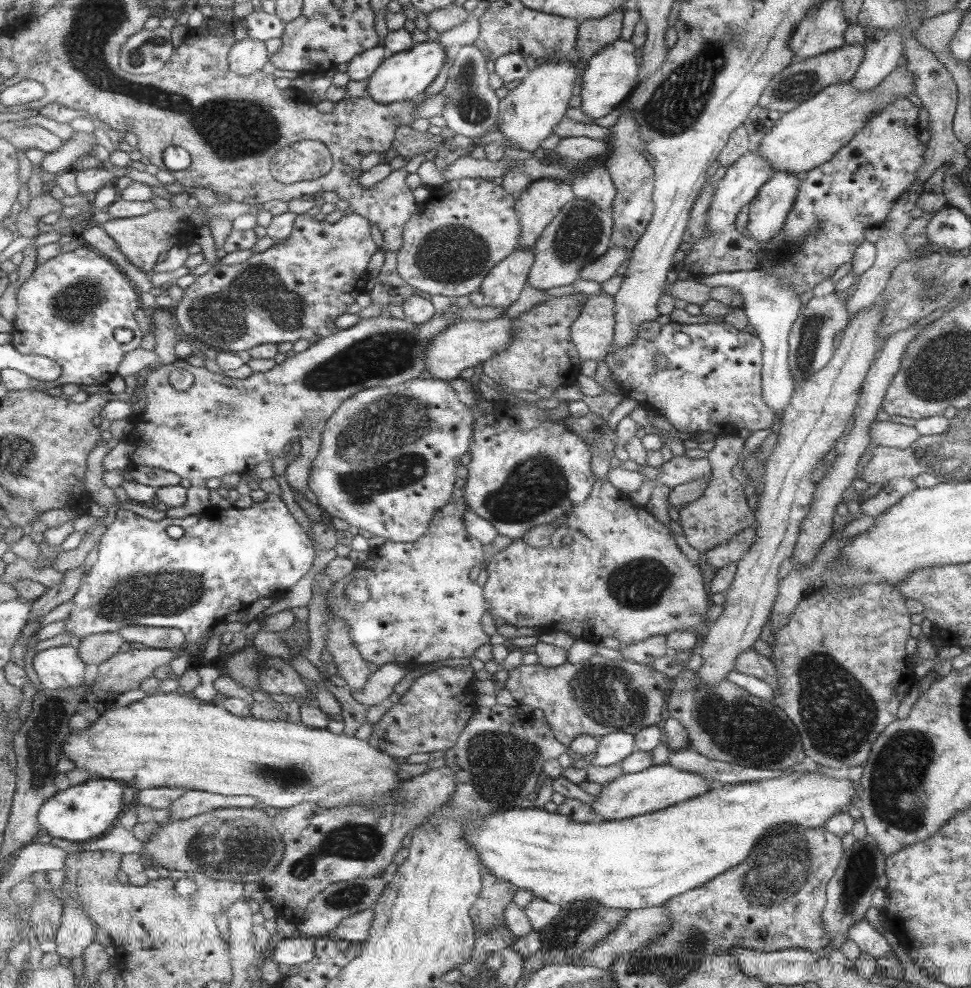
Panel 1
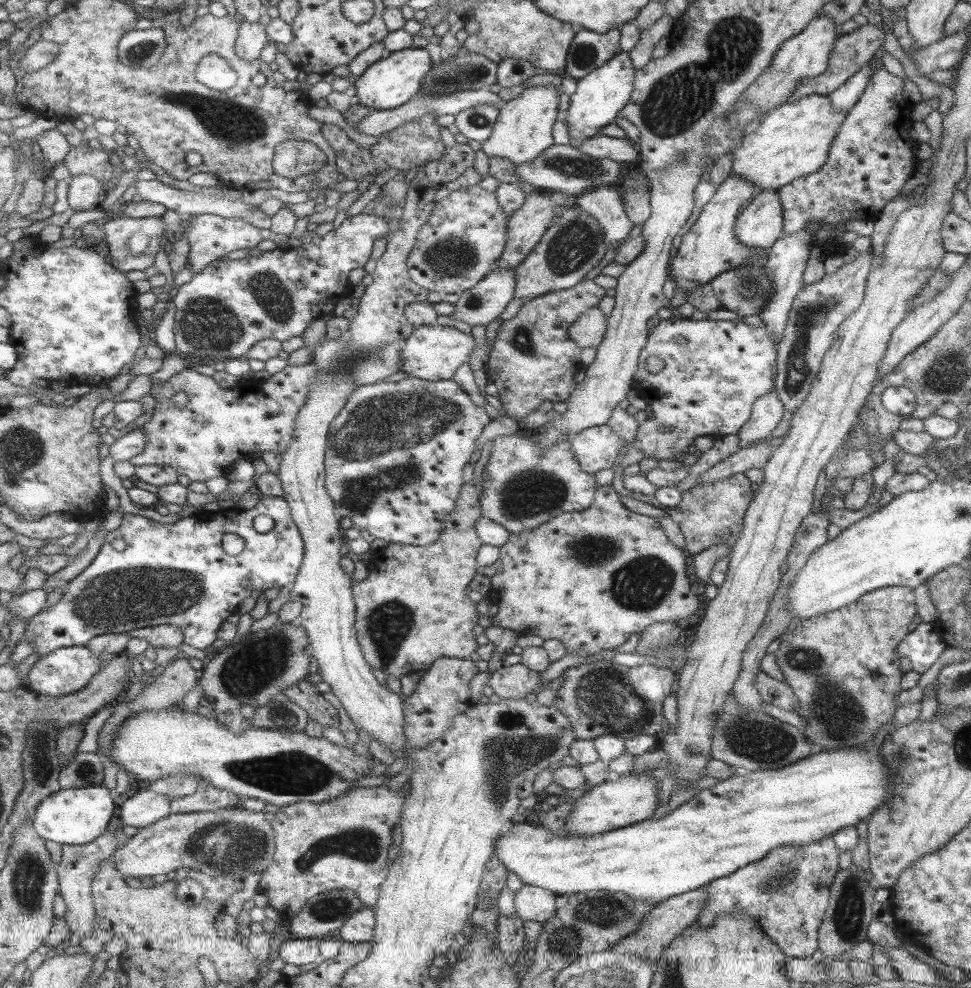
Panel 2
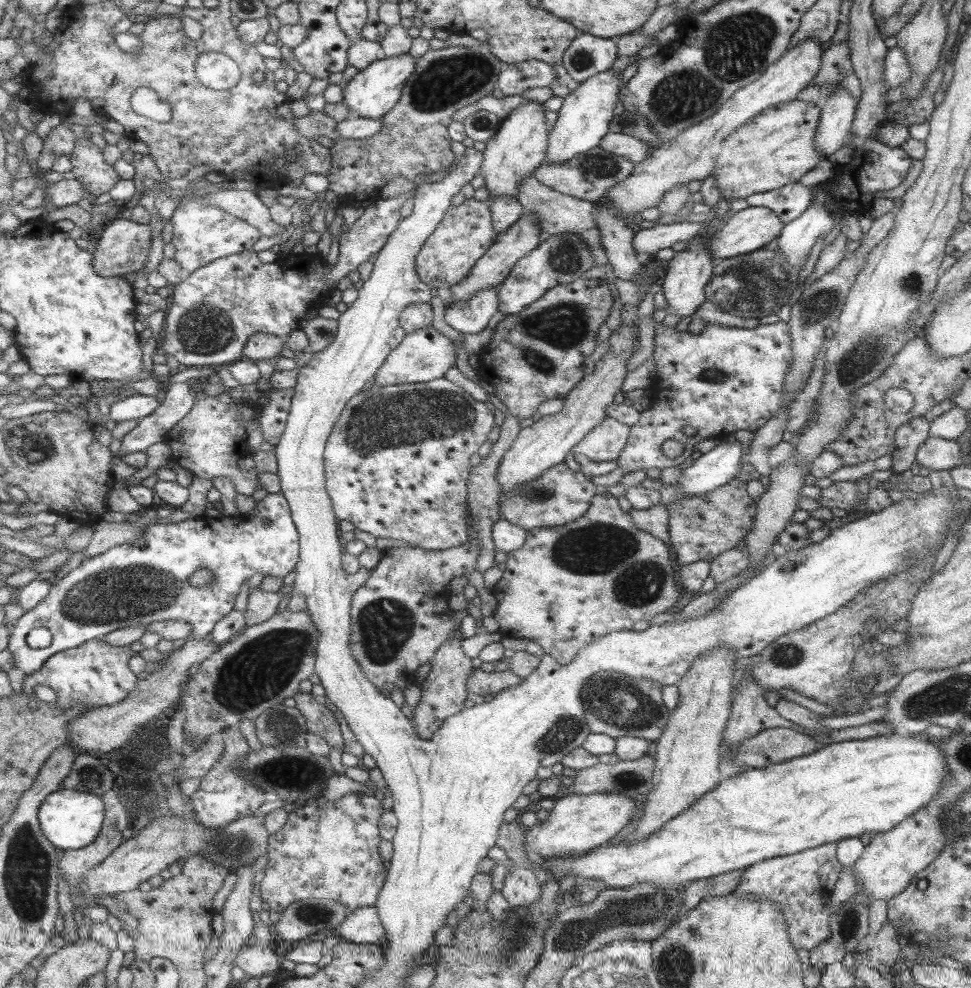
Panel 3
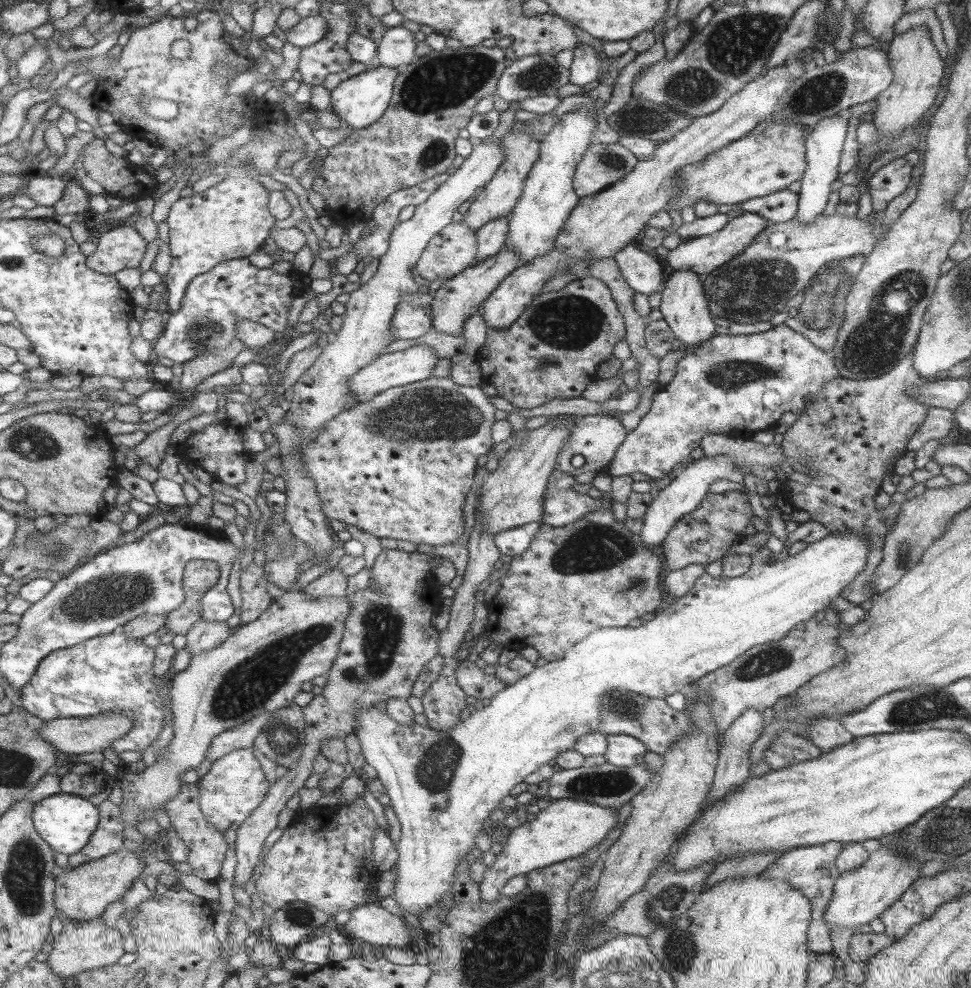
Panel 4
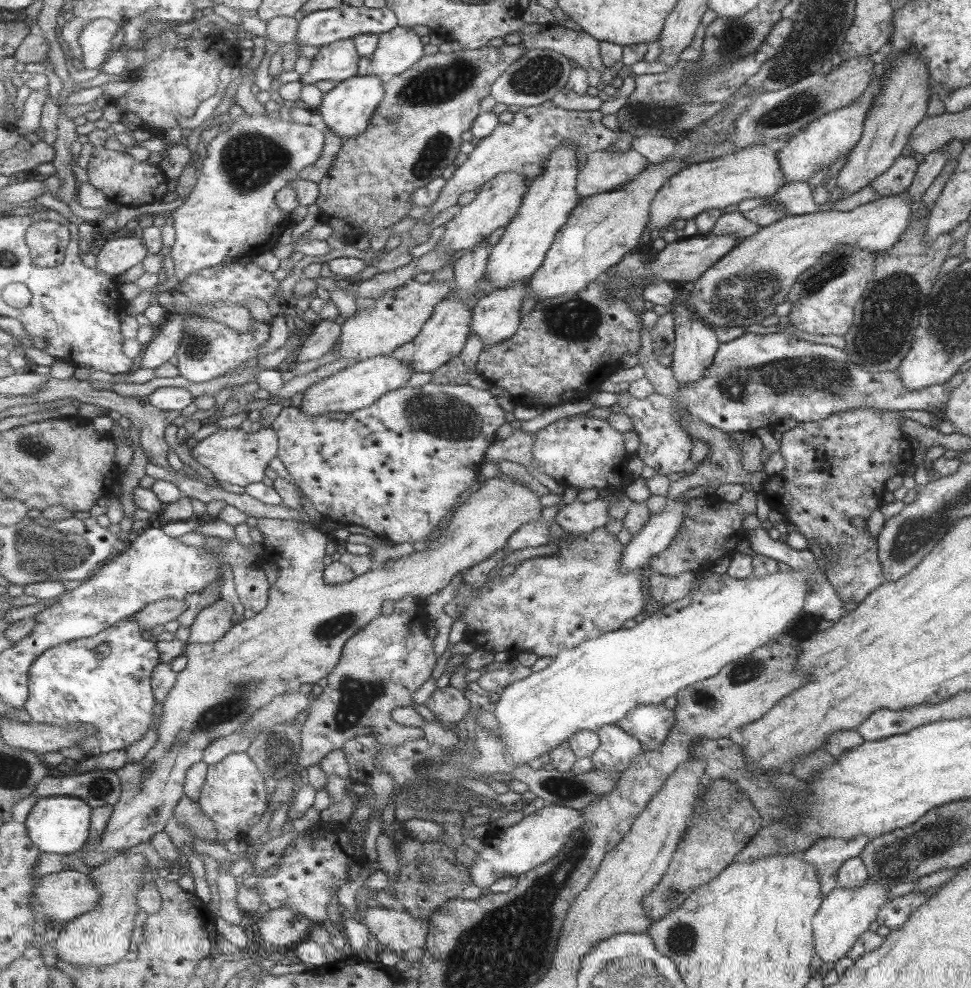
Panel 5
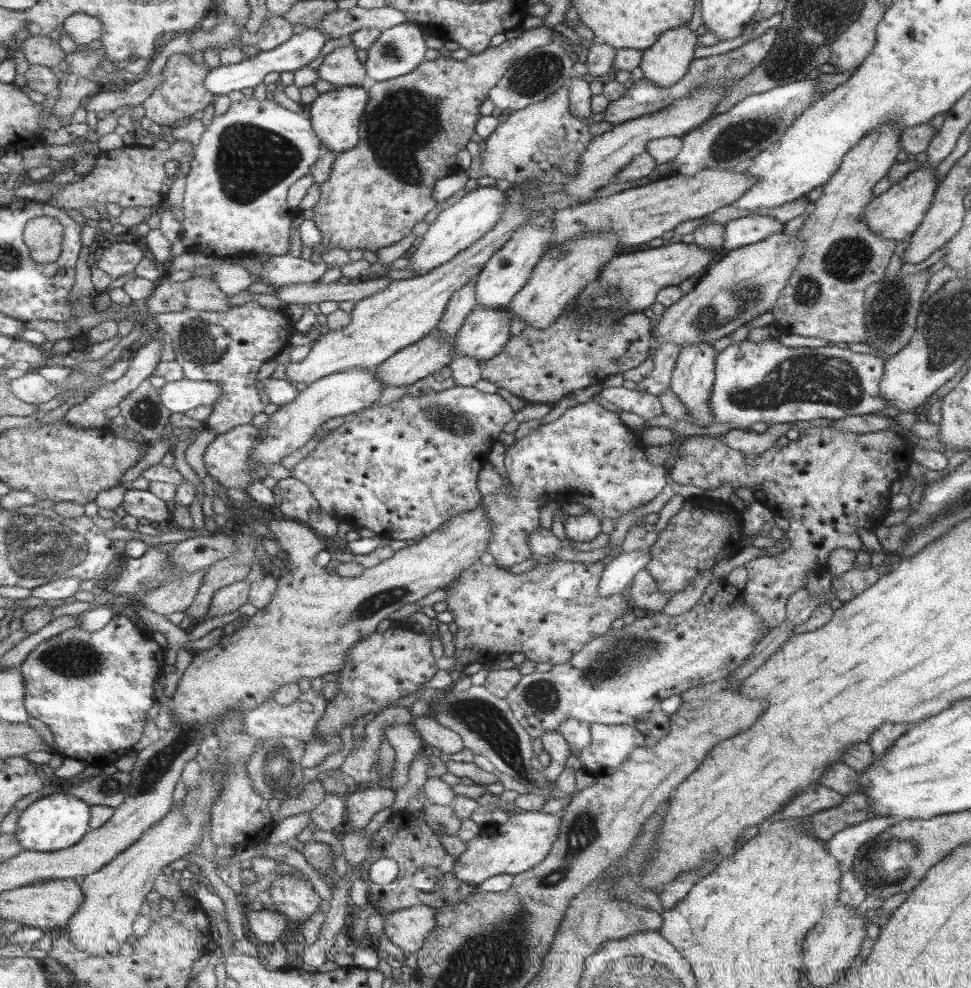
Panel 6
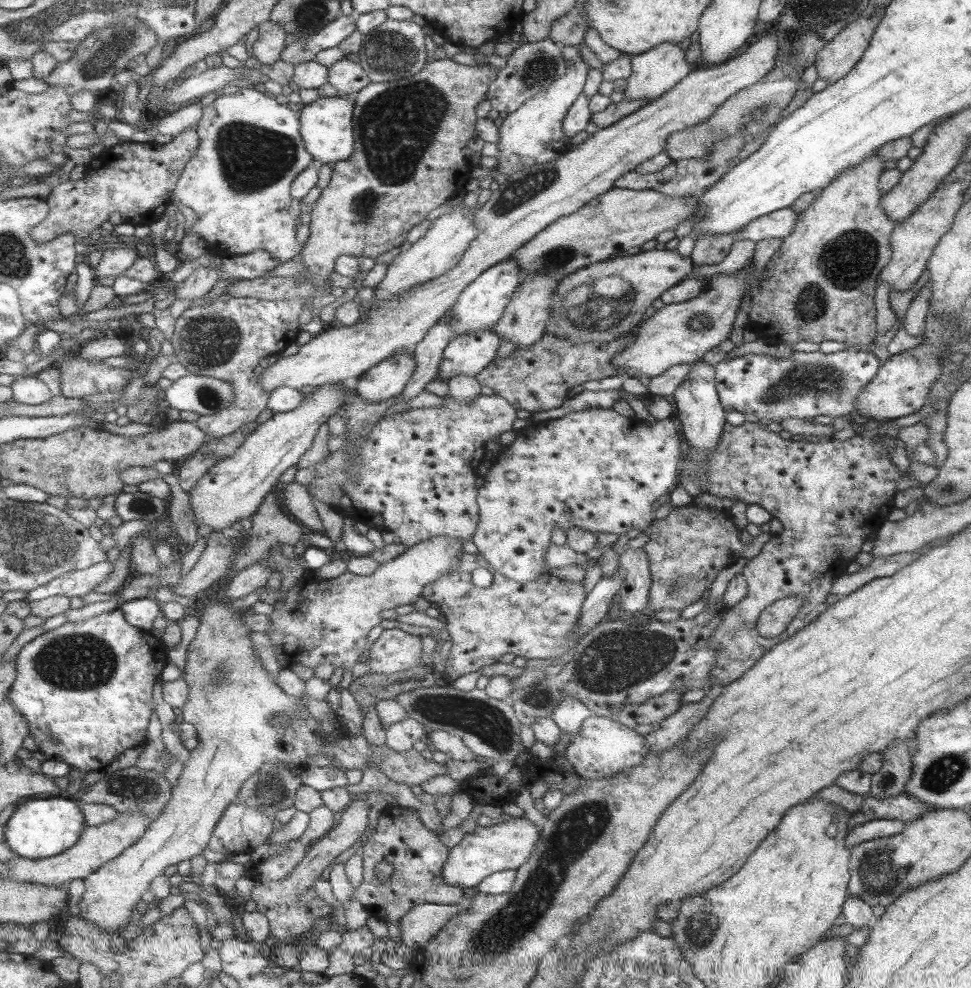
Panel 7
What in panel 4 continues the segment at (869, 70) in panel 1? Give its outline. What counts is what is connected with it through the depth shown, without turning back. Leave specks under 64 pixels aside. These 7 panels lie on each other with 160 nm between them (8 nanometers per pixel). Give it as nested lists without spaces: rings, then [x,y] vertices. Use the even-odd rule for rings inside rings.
[[[844,112],[820,118],[811,127],[811,132],[804,140],[807,168],[800,180],[797,210],[794,219],[798,224],[809,224],[820,216],[827,206],[827,198],[831,192],[831,182],[837,178],[837,164],[841,154],[845,134],[847,132],[848,116]]]

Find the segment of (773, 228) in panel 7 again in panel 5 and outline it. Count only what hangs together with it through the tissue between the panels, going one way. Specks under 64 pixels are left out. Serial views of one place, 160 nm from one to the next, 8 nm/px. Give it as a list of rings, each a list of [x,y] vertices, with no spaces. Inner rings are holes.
[[[755,144],[747,146],[735,154],[719,157],[710,161],[687,165],[674,174],[657,193],[652,204],[652,221],[646,232],[653,241],[660,235],[659,228],[672,224],[677,219],[695,218],[697,213],[707,209],[722,209],[722,215],[709,229],[709,234],[737,235],[740,240],[753,234],[759,226],[747,220],[734,207],[745,198],[765,198],[773,196],[784,185],[784,172],[776,157],[776,145]]]

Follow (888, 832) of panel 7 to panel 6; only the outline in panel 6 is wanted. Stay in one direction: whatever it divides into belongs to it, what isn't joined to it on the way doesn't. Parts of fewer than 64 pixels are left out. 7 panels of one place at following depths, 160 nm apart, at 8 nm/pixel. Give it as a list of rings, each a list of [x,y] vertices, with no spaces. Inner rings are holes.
[[[873,817],[853,826],[848,826],[843,830],[835,832],[833,836],[824,842],[824,850],[838,862],[838,869],[841,872],[849,870],[856,856],[857,849],[865,841],[876,836],[882,830],[891,826],[893,822],[885,817]]]

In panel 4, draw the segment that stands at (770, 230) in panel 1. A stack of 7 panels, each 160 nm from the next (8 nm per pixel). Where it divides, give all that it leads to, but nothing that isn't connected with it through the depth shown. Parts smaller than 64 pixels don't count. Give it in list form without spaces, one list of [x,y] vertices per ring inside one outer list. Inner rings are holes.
[[[743,211],[739,216],[729,219],[721,230],[679,243],[677,247],[669,251],[666,261],[671,266],[672,271],[690,270],[702,277],[748,248],[754,238],[768,226],[768,223],[769,221],[761,215]]]

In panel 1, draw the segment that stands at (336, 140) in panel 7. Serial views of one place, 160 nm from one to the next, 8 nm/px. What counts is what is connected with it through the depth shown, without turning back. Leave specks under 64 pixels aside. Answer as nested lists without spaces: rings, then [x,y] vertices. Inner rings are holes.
[[[437,40],[416,43],[413,49],[395,53],[393,57],[385,59],[377,73],[368,80],[367,94],[381,104],[410,98],[417,99],[417,96],[422,95],[431,83],[435,82],[445,62],[447,62],[446,48],[441,46]]]

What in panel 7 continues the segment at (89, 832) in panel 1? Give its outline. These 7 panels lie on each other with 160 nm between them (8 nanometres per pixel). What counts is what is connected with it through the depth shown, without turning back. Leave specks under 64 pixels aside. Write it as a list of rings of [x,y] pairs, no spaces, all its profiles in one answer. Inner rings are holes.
[[[67,795],[59,797],[47,796],[21,805],[13,818],[5,825],[5,837],[12,849],[25,858],[40,859],[56,857],[70,850],[79,841],[88,828],[84,810],[77,802],[68,799]]]

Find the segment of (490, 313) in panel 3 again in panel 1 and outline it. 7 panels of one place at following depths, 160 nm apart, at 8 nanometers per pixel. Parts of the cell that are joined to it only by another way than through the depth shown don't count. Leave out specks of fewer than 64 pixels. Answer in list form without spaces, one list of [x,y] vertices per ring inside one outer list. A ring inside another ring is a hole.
[[[517,247],[513,254],[493,267],[481,289],[469,296],[473,306],[507,308],[515,304],[527,287],[535,261],[534,247]]]

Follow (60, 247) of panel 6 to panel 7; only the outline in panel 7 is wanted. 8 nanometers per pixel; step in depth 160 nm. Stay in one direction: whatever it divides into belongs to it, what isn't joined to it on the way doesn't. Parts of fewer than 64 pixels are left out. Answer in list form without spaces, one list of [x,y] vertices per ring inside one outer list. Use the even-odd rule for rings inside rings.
[[[187,127],[185,132],[174,137],[167,144],[156,144],[155,142],[135,143],[133,141],[119,143],[117,146],[105,149],[99,154],[85,170],[85,175],[81,179],[69,180],[52,188],[47,196],[49,203],[48,217],[31,230],[31,237],[36,244],[45,244],[55,240],[65,233],[73,233],[77,238],[89,237],[91,230],[99,228],[113,212],[119,212],[123,220],[137,224],[147,224],[151,226],[168,209],[172,200],[172,192],[177,188],[177,183],[181,180],[185,168],[196,156],[201,144],[198,127]]]

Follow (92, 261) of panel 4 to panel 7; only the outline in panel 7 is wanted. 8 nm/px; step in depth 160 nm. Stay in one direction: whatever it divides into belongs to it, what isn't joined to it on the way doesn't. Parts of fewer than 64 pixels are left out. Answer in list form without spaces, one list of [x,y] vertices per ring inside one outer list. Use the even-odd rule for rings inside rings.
[[[132,246],[104,251],[101,261],[93,269],[94,276],[96,278],[111,278],[113,276],[118,279],[137,262],[137,257],[141,253],[140,248]]]

